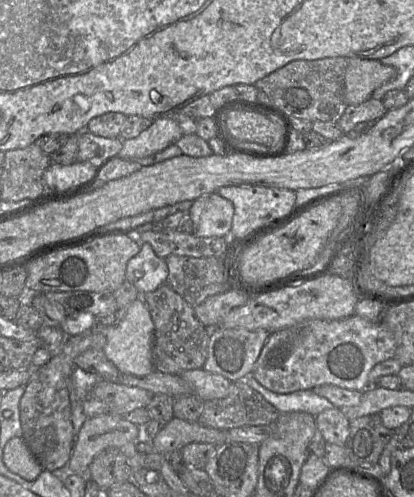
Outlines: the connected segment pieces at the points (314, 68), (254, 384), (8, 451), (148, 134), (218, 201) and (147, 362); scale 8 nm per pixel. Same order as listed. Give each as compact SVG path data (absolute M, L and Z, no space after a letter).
M327 57L317 60L294 60L258 80L254 86L258 91L258 98L254 102L279 110L290 120L290 117L303 120L337 122L343 115L347 103L345 102L345 72L351 57Z
M253 372L247 374L243 381L259 392L280 413L306 412L317 416L334 405L314 390L301 390L288 394L275 393L262 386L254 377Z
M13 437L6 443L3 462L11 472L28 481L37 479L43 471L22 437Z
M174 117L158 118L137 137L123 140L117 157L126 160L145 158L176 144L182 136L183 132Z
M218 193L202 195L188 210L196 237L226 237L232 227L233 204Z
M141 295L125 310L118 309L118 320L114 325L107 327L109 327L109 336L103 351L120 373L146 376L155 370L152 362L154 323Z

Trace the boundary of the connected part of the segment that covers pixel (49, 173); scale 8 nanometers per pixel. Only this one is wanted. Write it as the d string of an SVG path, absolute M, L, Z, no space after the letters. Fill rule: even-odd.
M80 161L70 165L50 163L43 174L44 186L51 192L76 189L92 180L94 168L92 164Z

